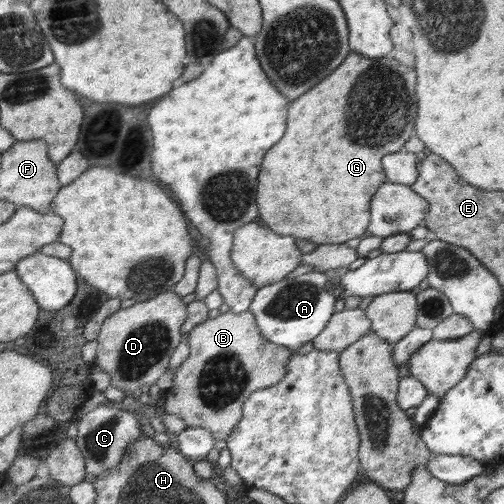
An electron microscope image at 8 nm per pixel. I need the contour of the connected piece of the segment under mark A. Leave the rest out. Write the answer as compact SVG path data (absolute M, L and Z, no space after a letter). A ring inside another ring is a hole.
M312 271L294 278L286 276L277 283L257 289L249 311L256 317L260 331L274 344L294 350L299 349L304 342L316 339L334 315L336 296L324 290L326 280L326 274Z

